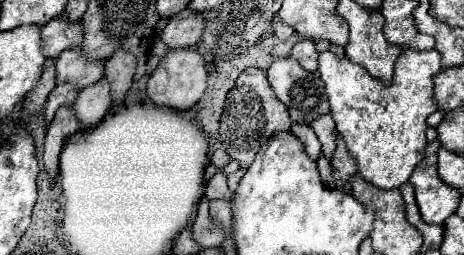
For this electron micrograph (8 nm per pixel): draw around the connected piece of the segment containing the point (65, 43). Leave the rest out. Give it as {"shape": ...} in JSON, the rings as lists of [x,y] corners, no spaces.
{"shape":[[[60,16],[48,22],[42,30],[42,54],[56,60],[62,50],[76,48],[82,44],[82,26],[80,22],[66,22]]]}

